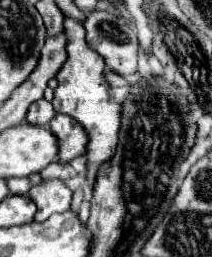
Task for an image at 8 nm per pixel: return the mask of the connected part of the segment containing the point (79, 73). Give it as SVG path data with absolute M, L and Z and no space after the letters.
M65 17L65 37L67 37L67 61L57 73L57 89L53 97L53 107L57 113L65 113L79 121L85 131L89 133L89 143L87 143L87 157L89 157L89 181L91 185L95 183L97 169L103 161L111 159L117 147L117 135L121 127L121 105L119 103L109 103L109 87L103 79L105 63L103 57L99 57L95 51L91 51L85 43L85 29L83 23L71 17Z

